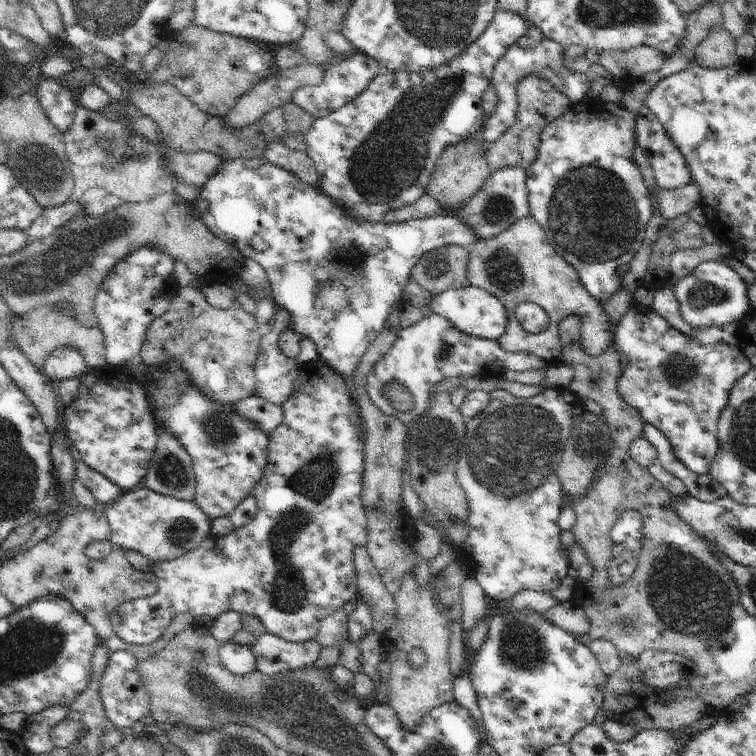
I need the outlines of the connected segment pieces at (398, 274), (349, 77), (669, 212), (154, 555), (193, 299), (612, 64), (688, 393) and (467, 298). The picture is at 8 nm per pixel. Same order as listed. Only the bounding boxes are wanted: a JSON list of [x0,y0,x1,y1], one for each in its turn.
[[194,158,476,397],[292,51,381,119],[651,184,700,219],[104,488,212,564],[137,287,270,404],[598,46,665,82],[614,302,753,475],[430,285,508,340]]

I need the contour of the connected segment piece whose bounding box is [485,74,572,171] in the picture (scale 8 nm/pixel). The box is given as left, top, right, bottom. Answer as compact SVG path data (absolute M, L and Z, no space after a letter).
M530 74L524 80L520 80L518 86L516 86L516 96L518 99L518 110L514 124L493 143L486 145L486 160L493 171L502 170L506 166L528 168L536 160L540 144L540 132L552 120L564 114L572 105L570 98L566 94L556 90L546 78L540 78L538 74Z

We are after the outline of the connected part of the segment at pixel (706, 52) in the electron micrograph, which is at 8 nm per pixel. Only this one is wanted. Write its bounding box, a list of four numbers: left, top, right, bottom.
[694,23,740,69]

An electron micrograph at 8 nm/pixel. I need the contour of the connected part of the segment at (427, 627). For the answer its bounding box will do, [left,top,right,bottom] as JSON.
[382,559,467,730]

